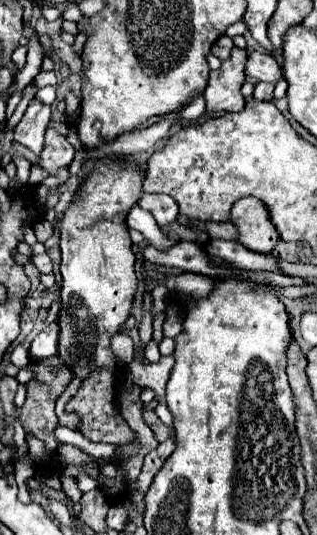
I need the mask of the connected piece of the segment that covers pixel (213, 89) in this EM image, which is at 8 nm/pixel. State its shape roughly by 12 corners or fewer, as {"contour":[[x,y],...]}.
{"contour":[[233,47],[205,89],[209,113],[241,111],[247,49]]}

